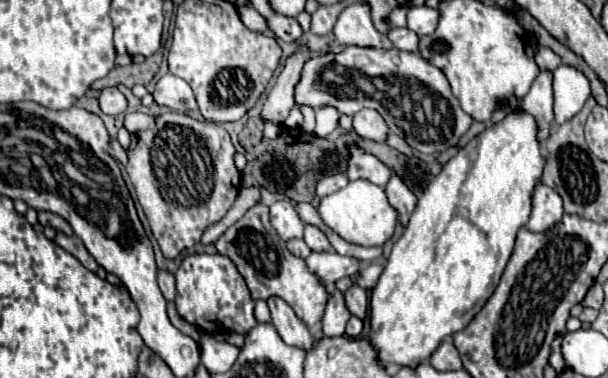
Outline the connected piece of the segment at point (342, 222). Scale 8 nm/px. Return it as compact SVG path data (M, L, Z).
M362 179L350 181L344 189L338 189L336 193L322 197L318 213L322 221L330 229L334 229L344 241L362 247L382 247L392 237L398 223L398 215L390 207L384 189Z

